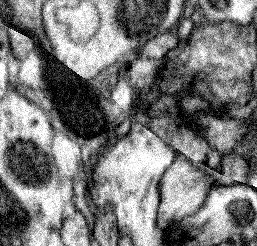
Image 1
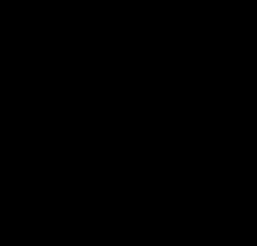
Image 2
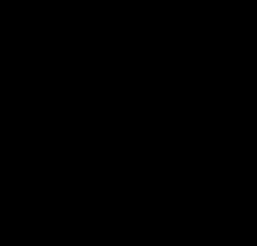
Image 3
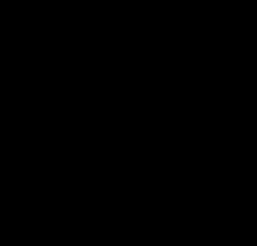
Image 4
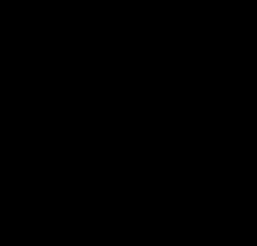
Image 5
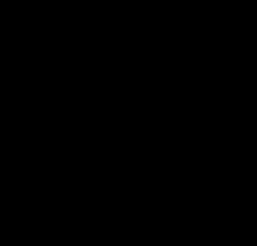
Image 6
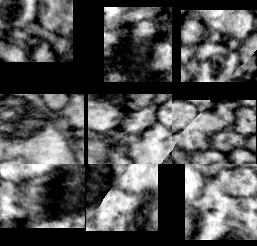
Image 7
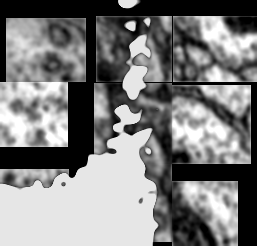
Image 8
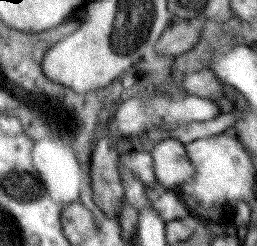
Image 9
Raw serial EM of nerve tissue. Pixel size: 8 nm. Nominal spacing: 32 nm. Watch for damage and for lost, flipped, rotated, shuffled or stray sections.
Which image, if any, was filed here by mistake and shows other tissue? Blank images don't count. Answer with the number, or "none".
8

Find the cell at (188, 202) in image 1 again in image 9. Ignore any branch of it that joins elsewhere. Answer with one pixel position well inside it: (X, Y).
(173, 167)

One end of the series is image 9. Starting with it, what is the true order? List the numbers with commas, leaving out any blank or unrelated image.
9, 7, 1

